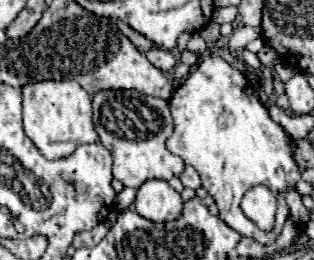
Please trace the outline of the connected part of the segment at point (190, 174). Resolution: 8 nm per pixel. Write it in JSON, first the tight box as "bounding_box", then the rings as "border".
{"bounding_box":[181,166,201,190],"border":[[[185,166],[185,172],[181,174],[181,182],[183,182],[185,188],[193,188],[193,190],[197,190],[201,186],[201,180],[199,180],[197,170],[191,168],[191,166]]]}

